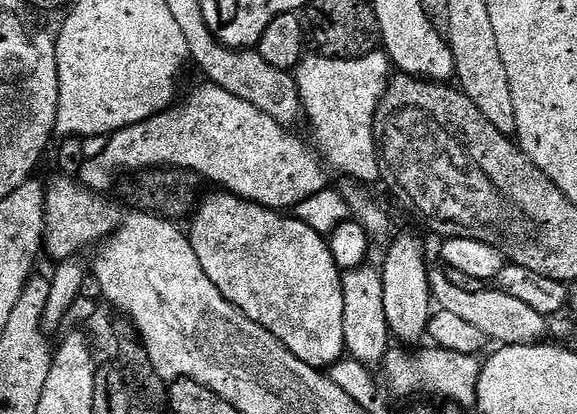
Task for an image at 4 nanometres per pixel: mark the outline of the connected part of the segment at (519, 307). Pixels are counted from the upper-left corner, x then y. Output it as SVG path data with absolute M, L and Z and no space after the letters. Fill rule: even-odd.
M429 271L430 290L435 307L461 317L482 333L489 341L500 346L509 344L538 344L545 339L548 332L549 317L538 314L538 310L526 306L519 298L501 292L499 287L488 286L482 290L458 290L454 282L450 282L447 271Z

